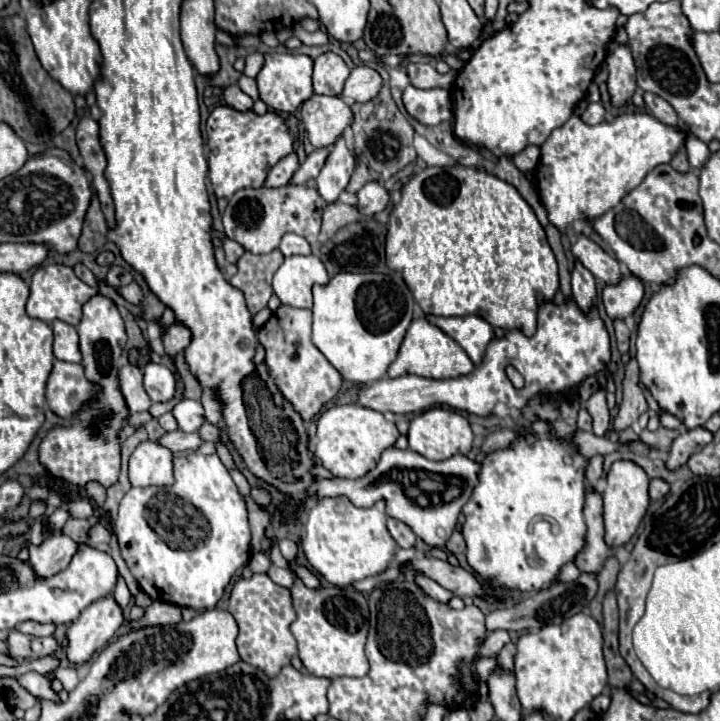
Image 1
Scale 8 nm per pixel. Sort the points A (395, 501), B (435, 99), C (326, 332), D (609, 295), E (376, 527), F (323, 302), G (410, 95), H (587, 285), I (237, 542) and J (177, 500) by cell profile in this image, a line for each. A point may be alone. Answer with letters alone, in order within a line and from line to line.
A
B G
C F
D
E
H
I J

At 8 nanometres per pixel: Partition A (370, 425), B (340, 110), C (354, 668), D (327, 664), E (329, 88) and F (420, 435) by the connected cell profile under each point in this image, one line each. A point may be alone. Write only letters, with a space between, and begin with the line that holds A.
A
B
C D
E
F

